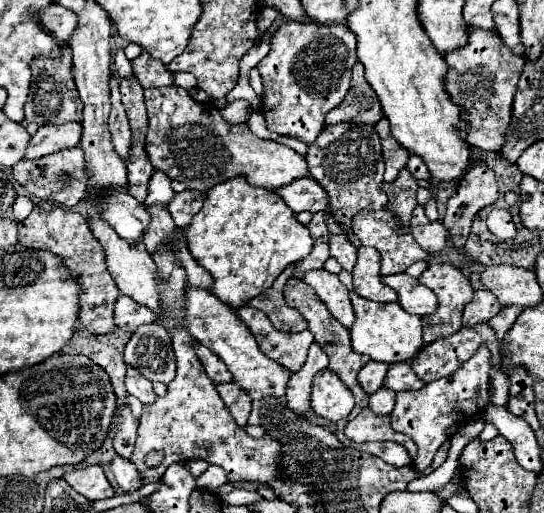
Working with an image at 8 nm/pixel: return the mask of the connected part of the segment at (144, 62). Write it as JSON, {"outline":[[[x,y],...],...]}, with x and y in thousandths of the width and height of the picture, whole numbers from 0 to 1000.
{"outline":[[[267,101],[244,117],[244,140],[252,144],[263,172],[296,172],[318,164],[318,148],[307,140],[307,129]]]}

